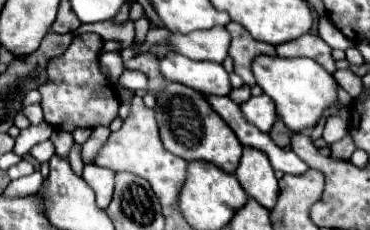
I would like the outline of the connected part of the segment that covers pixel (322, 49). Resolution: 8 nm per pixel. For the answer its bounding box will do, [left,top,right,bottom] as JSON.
[277,34,335,74]

